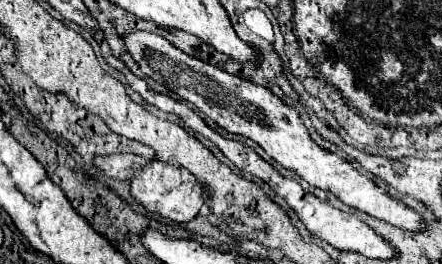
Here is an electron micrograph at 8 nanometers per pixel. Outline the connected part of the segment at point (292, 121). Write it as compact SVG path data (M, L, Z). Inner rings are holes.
M135 29L123 35L123 43L127 53L133 57L133 61L147 77L169 87L183 101L195 105L207 119L215 121L227 133L243 135L255 141L259 147L265 149L265 153L271 159L303 177L311 187L329 191L335 197L339 197L345 205L369 213L377 219L383 219L395 227L423 229L419 213L405 207L401 201L389 197L381 187L377 187L369 177L361 175L351 163L343 161L339 155L315 145L299 113L293 107L285 105L269 89L241 79L237 75L229 75L213 65L207 65L205 61L199 61L197 57L191 57L181 49L175 49L175 45L171 45L165 37L159 37L155 33Z

